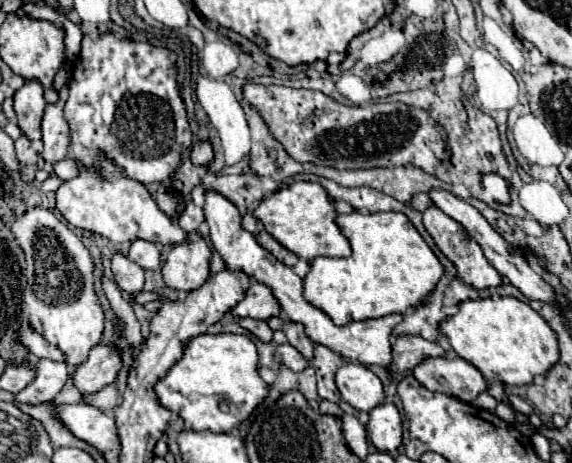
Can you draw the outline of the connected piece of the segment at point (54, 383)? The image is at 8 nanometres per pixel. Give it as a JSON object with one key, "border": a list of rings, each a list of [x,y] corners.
{"border":[[[42,358],[36,366],[34,380],[22,392],[16,394],[16,400],[24,404],[52,402],[56,394],[62,390],[66,380],[68,380],[68,372],[64,362],[52,362]]]}

